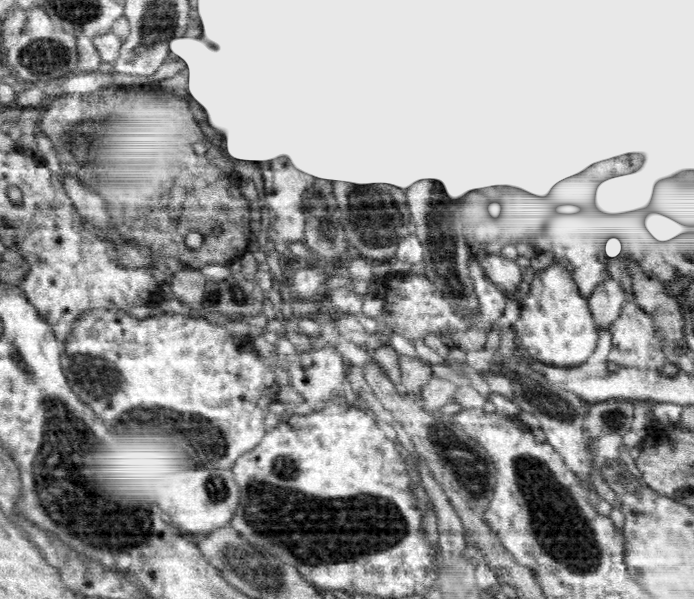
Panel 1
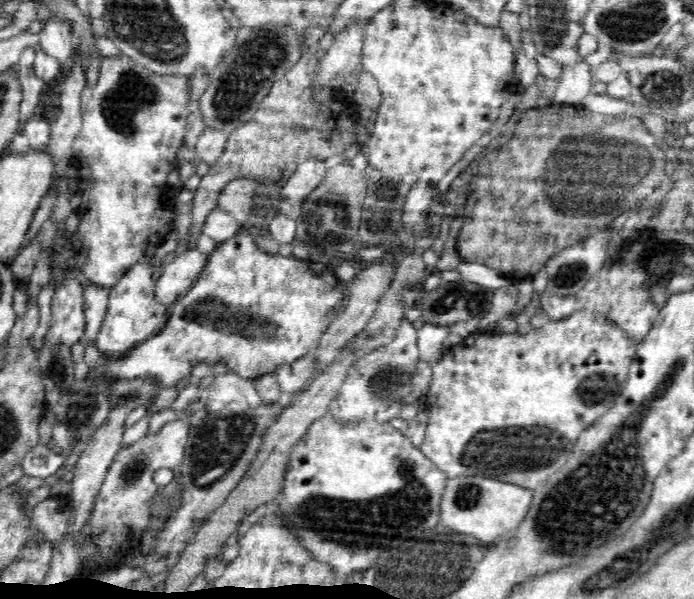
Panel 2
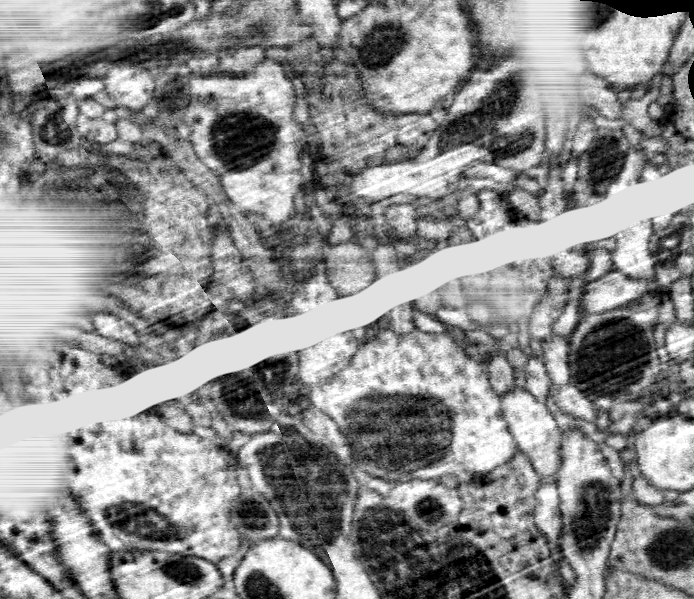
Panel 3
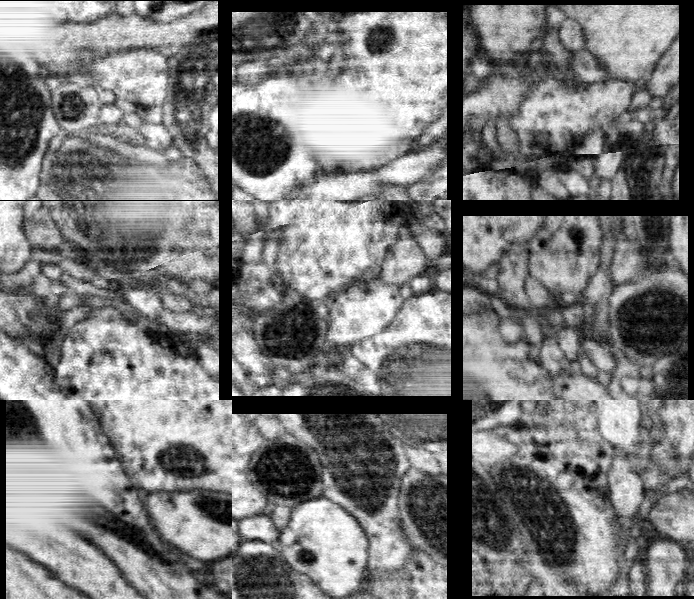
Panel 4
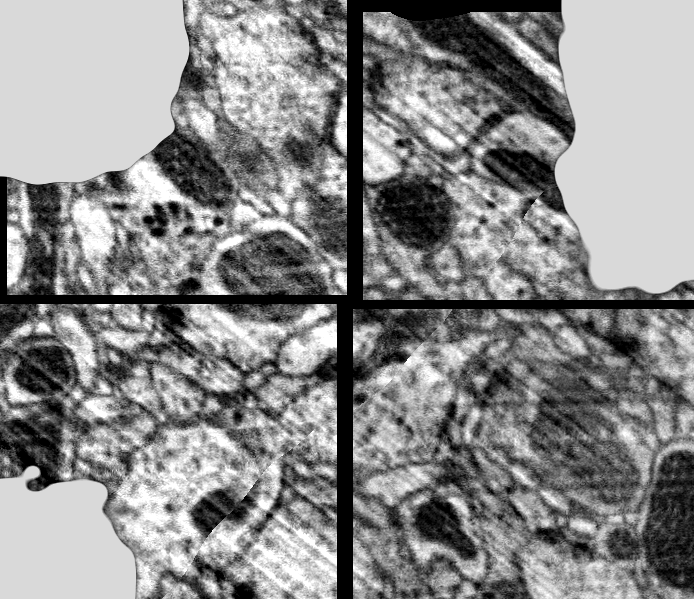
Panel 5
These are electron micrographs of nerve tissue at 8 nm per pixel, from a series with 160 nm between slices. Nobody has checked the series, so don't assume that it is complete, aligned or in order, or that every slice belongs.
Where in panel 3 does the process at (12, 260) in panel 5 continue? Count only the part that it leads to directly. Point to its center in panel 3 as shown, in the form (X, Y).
(677, 454)

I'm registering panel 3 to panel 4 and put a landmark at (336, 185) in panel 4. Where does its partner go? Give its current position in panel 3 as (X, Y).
(317, 183)

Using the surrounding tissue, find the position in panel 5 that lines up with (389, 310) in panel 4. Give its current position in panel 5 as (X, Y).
(293, 352)

